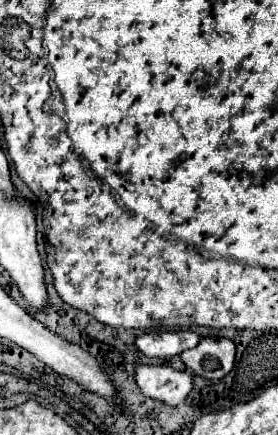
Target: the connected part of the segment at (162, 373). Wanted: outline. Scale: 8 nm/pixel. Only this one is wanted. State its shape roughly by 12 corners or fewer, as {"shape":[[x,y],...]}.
{"shape":[[137,364],[145,396],[171,406],[193,388],[191,374],[169,366]]}

